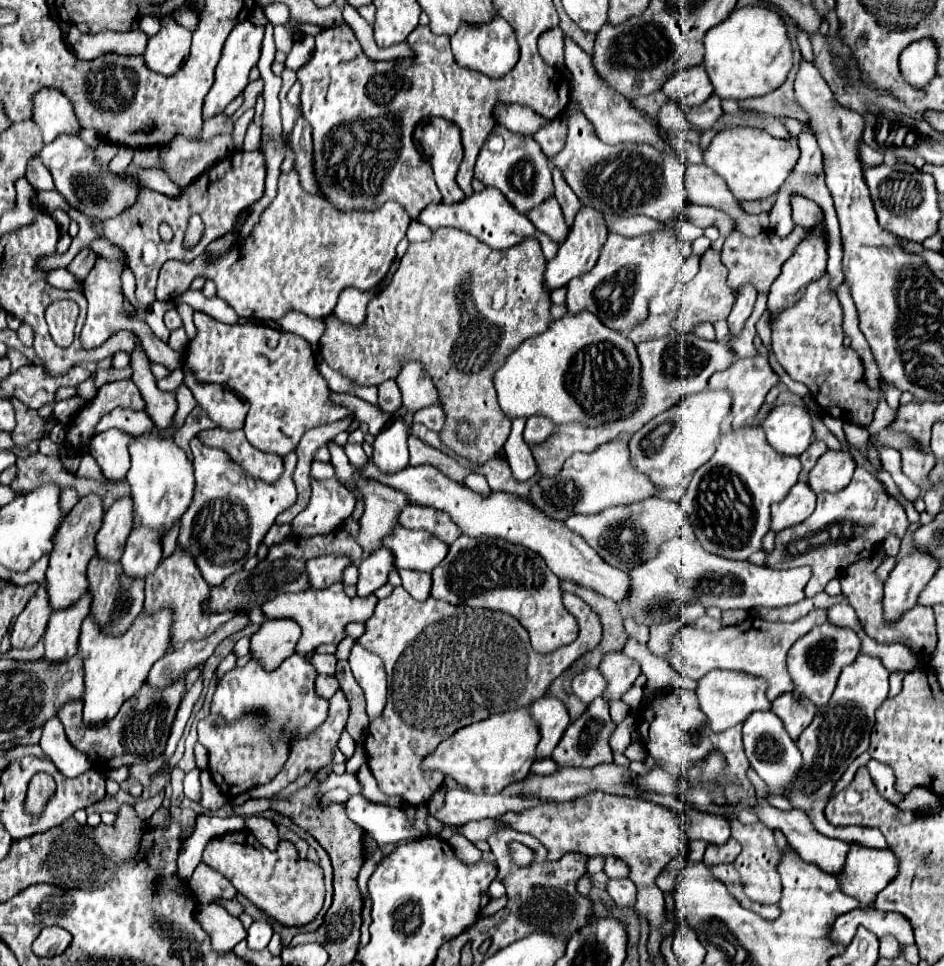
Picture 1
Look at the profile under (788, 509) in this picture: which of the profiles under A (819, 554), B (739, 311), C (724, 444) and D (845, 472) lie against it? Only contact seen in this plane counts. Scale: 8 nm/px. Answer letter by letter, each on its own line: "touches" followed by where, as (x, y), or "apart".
A: touches (802, 520)
B: apart
C: touches (779, 501)
D: touches (809, 487)

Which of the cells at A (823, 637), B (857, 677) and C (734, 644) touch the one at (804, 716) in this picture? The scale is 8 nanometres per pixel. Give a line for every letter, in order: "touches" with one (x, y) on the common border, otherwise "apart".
A: touches (805, 696)
B: touches (808, 724)
C: touches (781, 694)

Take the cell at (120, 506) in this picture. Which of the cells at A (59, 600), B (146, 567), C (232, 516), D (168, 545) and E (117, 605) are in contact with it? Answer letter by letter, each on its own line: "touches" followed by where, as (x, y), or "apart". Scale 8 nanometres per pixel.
A: touches (97, 532)
B: touches (125, 543)
C: apart
D: apart
E: touches (107, 558)

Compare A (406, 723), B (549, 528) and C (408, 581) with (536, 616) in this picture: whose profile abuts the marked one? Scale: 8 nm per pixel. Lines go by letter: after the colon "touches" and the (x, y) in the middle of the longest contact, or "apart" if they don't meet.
A: touches (519, 621)
B: touches (519, 544)
C: touches (431, 584)

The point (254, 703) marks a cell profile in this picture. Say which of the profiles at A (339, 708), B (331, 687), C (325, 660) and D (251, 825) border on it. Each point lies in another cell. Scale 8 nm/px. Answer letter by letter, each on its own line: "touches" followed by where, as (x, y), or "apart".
A: touches (317, 727)
B: touches (316, 692)
C: touches (312, 666)
D: apart

